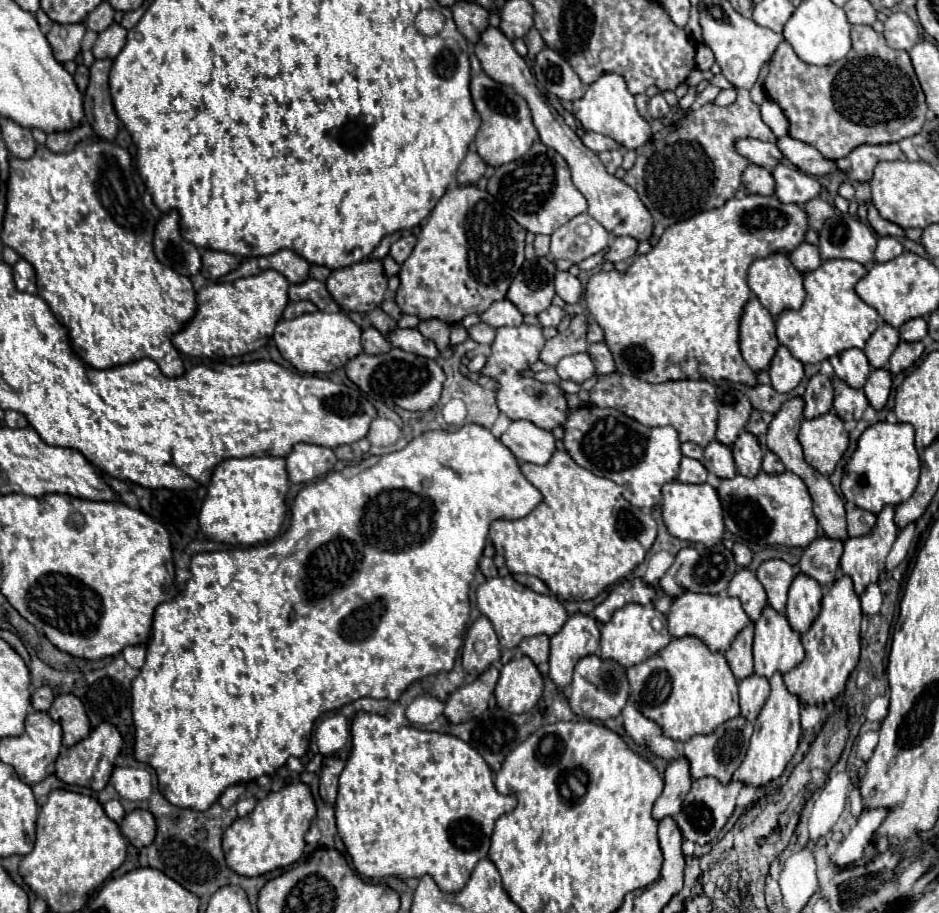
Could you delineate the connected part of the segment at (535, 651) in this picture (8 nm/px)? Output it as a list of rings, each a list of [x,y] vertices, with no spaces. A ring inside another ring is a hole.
[[[532,636],[524,638],[518,646],[524,656],[528,656],[534,664],[546,664],[550,654],[550,638],[548,636]]]

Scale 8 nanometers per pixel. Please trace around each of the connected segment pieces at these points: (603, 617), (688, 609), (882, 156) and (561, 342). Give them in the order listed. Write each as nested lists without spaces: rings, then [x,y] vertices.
[[[630,576],[612,588],[608,598],[600,606],[594,608],[592,616],[600,624],[604,624],[604,622],[608,622],[608,618],[612,618],[612,614],[616,610],[620,610],[620,606],[626,606],[628,602],[640,602],[642,606],[648,606],[652,602],[652,598],[654,598],[654,590],[640,578]]]
[[[684,592],[680,594],[670,608],[668,614],[668,632],[674,638],[682,636],[696,636],[700,638],[712,652],[726,652],[732,640],[740,630],[744,630],[750,624],[750,618],[746,616],[742,604],[738,598],[728,596],[726,592],[722,594],[694,594],[694,592]]]
[[[878,144],[878,146],[858,146],[846,158],[836,160],[840,172],[848,176],[848,180],[856,182],[870,182],[876,162],[880,160],[906,160],[898,144]]]
[[[586,314],[572,316],[570,326],[546,342],[544,350],[540,352],[540,360],[548,366],[556,366],[560,362],[560,358],[564,358],[564,356],[586,352],[588,350],[588,342],[586,342],[588,320],[590,318]]]

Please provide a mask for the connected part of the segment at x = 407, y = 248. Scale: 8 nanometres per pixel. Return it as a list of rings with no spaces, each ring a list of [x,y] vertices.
[[[414,234],[402,236],[402,238],[398,238],[398,240],[392,244],[392,248],[390,248],[390,256],[392,256],[398,264],[402,264],[402,262],[410,256],[414,244],[416,244],[416,236],[414,236]]]

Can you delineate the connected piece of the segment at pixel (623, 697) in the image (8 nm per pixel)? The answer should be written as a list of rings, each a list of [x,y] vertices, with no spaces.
[[[592,654],[582,658],[576,668],[574,668],[574,680],[572,680],[572,688],[570,688],[570,708],[576,716],[586,718],[586,720],[596,720],[596,722],[604,722],[608,718],[616,718],[622,708],[628,702],[628,694],[630,694],[630,686],[626,676],[622,676],[622,666],[614,660],[602,660],[600,656]]]

